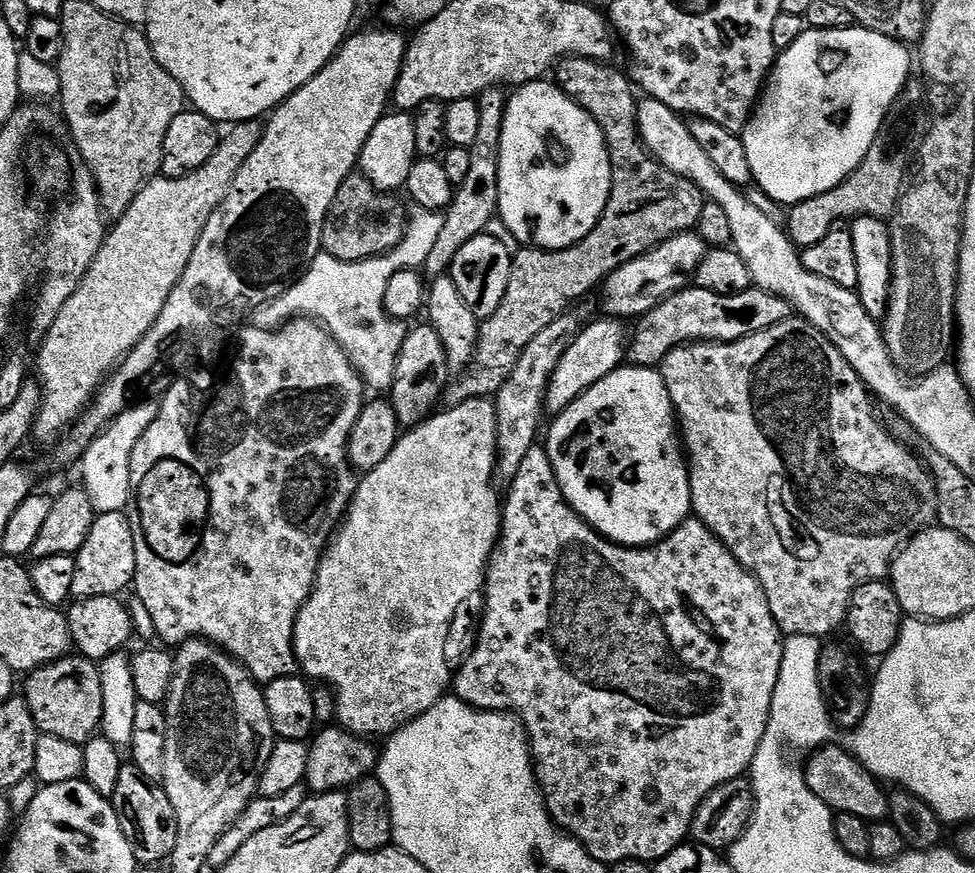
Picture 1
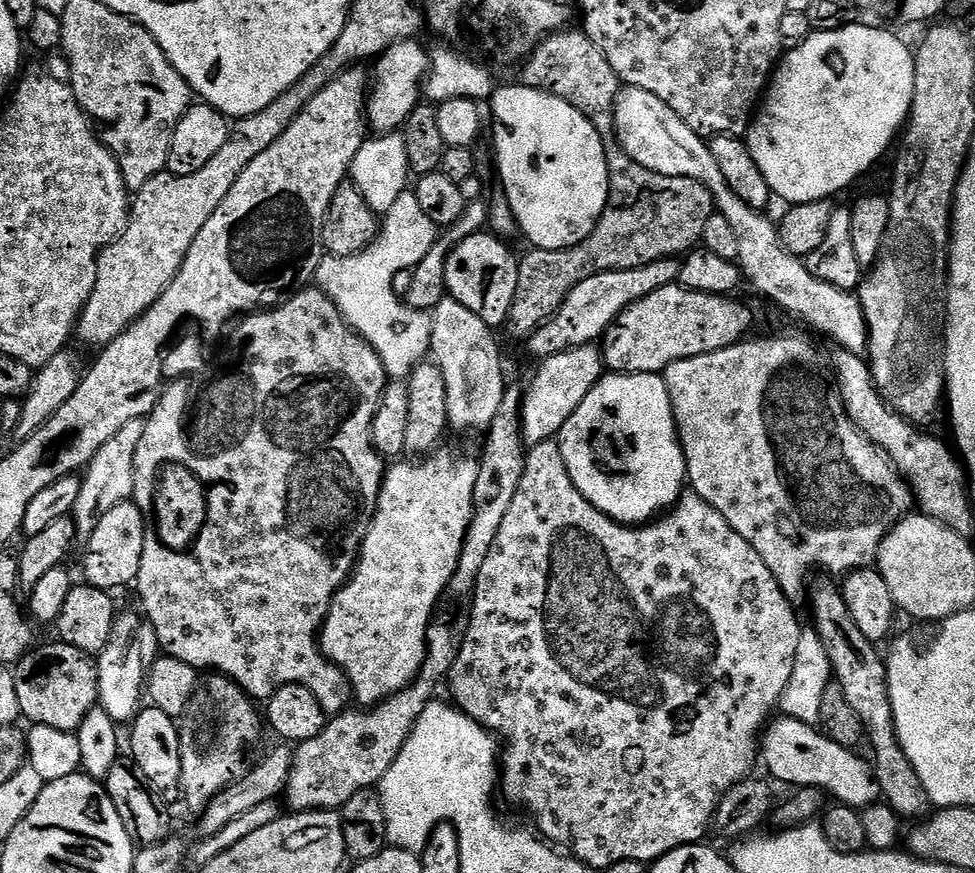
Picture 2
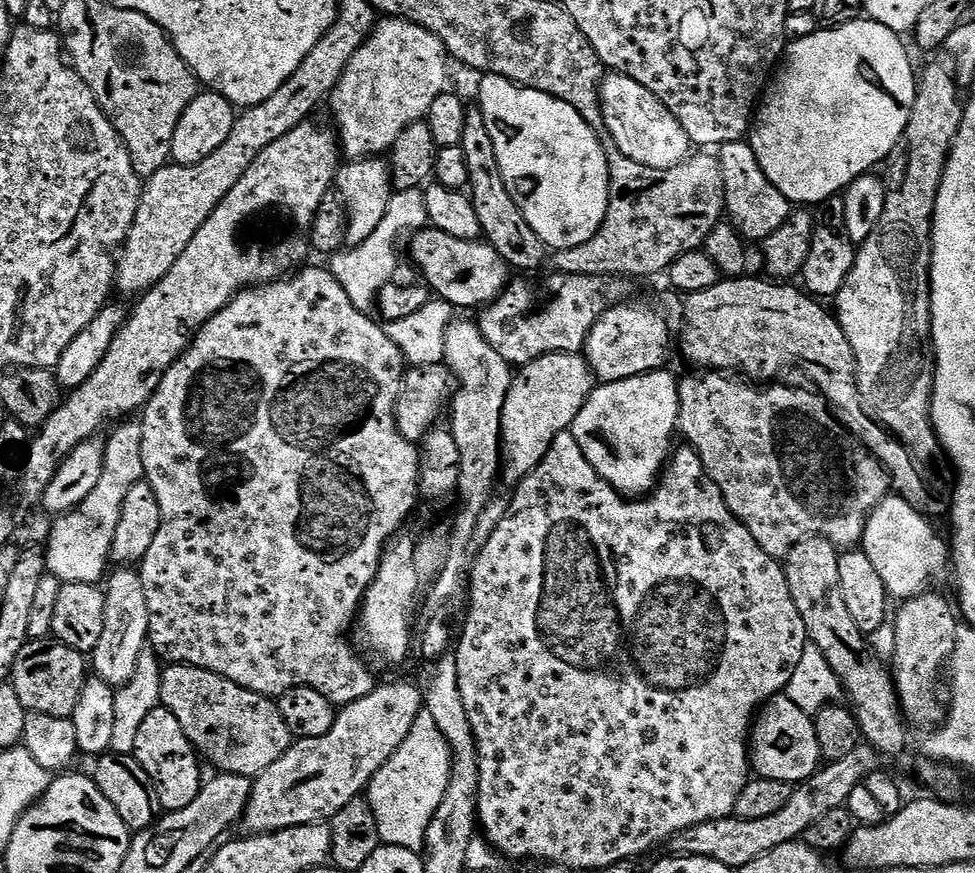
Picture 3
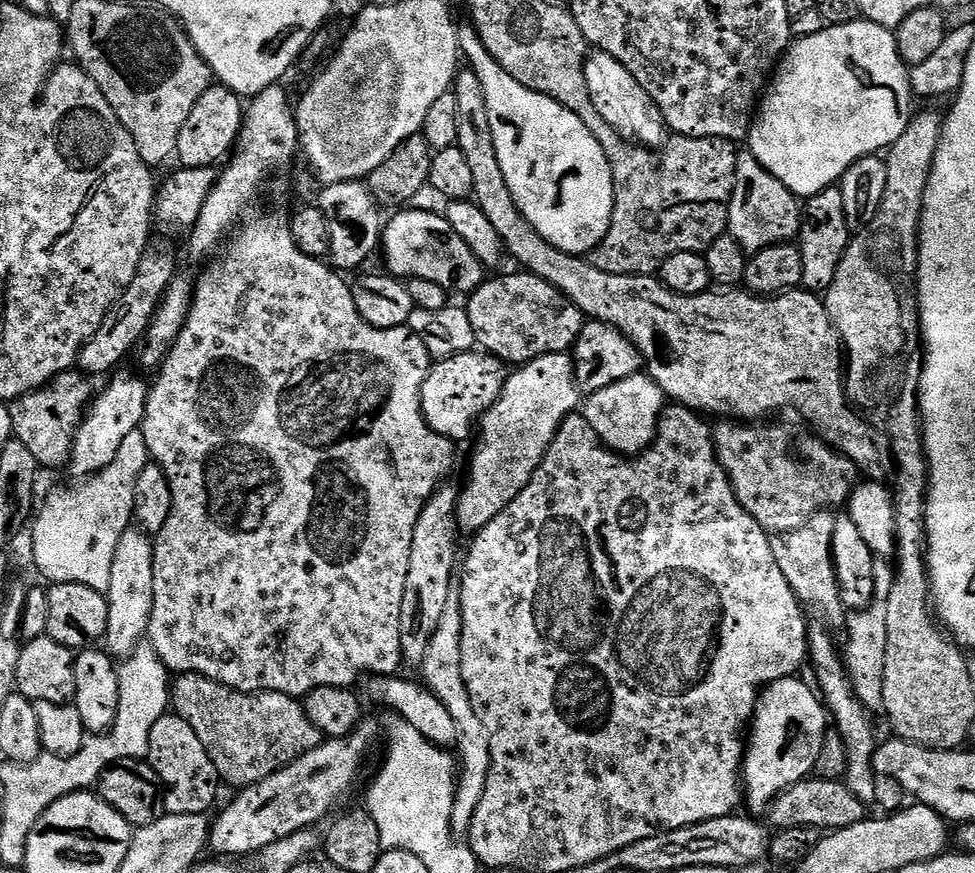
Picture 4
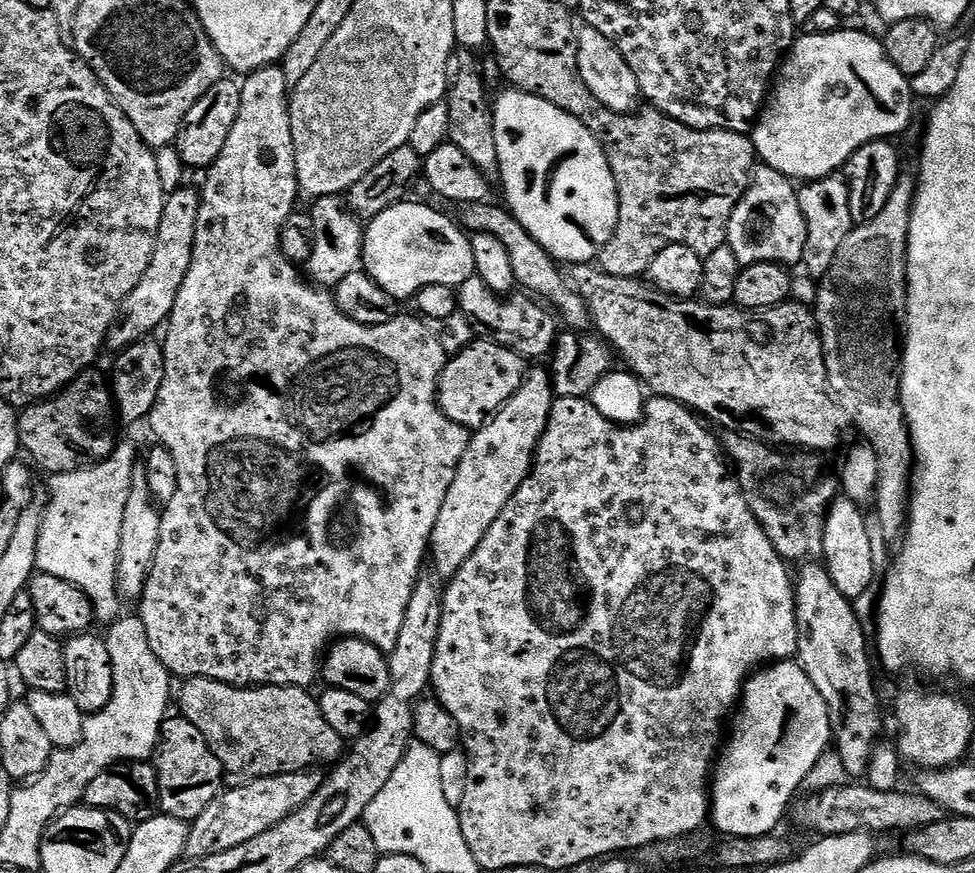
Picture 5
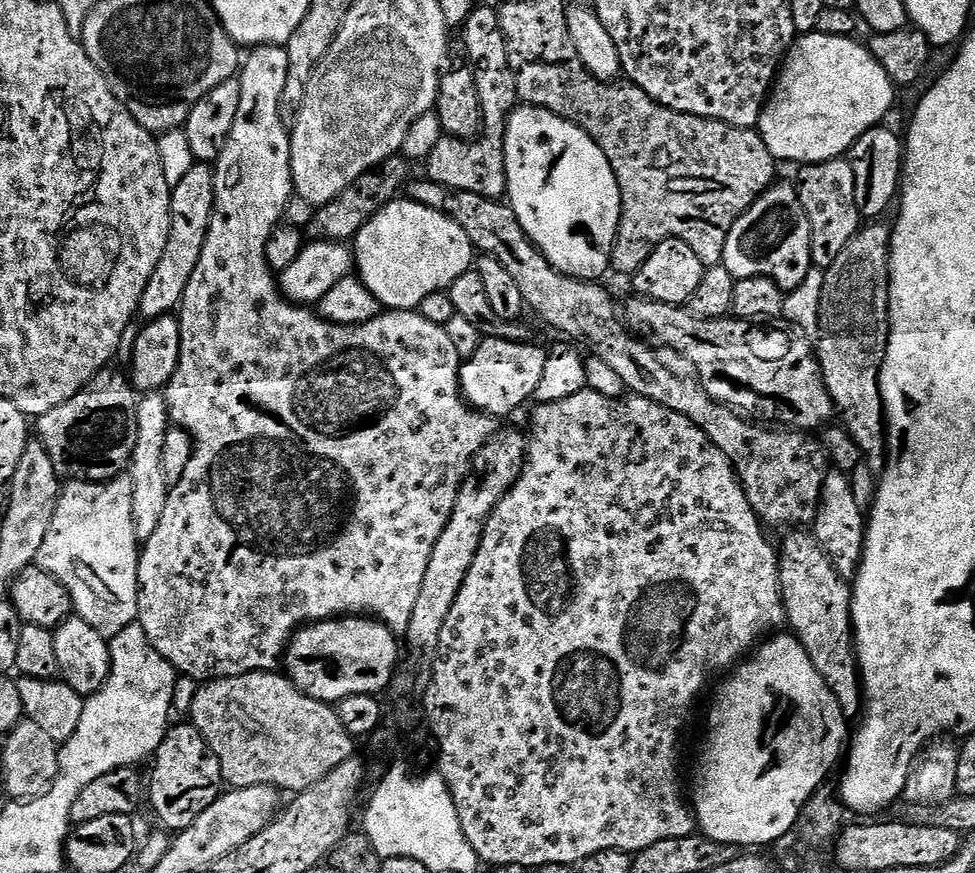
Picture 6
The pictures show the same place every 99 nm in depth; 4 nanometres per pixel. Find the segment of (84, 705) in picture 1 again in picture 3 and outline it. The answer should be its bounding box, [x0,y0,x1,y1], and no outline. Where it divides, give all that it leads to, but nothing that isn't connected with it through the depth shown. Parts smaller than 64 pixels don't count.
[10,638,90,718]

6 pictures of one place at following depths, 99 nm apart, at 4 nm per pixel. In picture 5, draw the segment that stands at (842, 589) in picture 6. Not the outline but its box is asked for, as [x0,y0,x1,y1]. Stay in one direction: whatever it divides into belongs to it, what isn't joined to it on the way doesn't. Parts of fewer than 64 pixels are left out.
[794,562,884,778]

